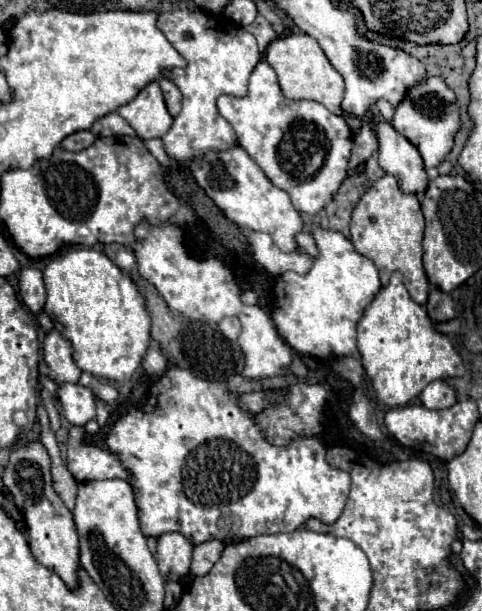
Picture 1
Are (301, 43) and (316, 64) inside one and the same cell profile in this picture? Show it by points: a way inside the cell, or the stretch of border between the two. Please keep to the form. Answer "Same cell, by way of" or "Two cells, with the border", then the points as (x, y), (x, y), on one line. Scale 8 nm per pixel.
Same cell, by way of (312, 51)

